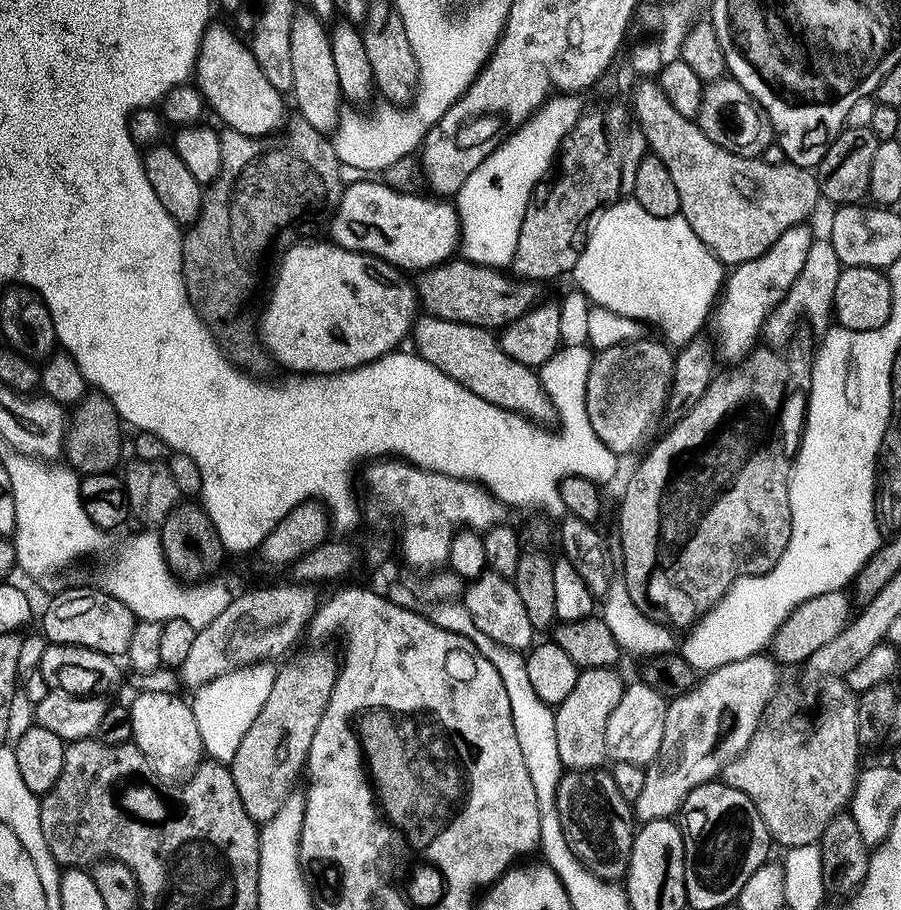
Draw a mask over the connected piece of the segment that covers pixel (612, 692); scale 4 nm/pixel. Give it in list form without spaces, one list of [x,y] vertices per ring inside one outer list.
[[[586,668],[577,674],[574,690],[561,704],[555,705],[555,737],[558,738],[558,753],[565,769],[574,772],[596,770],[608,755],[606,746],[606,726],[610,714],[622,698],[626,680],[611,668]]]

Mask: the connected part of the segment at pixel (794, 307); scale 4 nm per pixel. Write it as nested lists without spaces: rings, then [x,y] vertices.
[[[820,238],[813,239],[810,251],[806,254],[806,263],[802,265],[802,274],[798,274],[798,278],[794,278],[794,286],[790,286],[790,290],[784,295],[782,302],[778,302],[778,306],[774,306],[771,314],[764,319],[763,343],[768,343],[765,345],[776,350],[791,345],[788,343],[791,342],[796,327],[803,320],[809,320],[814,327],[820,328],[819,330],[827,329],[832,316],[834,286],[838,282],[841,267],[838,253],[834,250],[830,240],[828,238],[822,238],[822,240]]]

